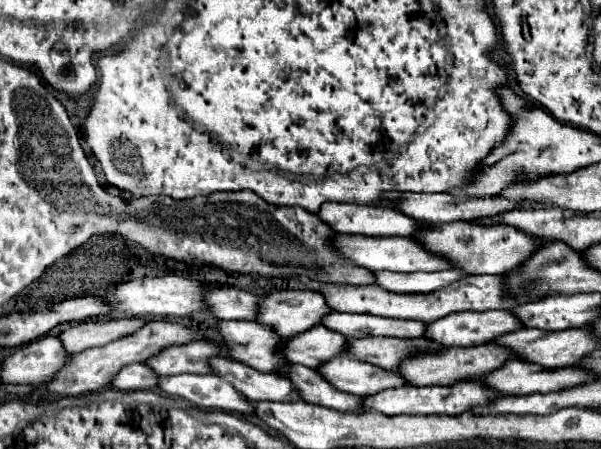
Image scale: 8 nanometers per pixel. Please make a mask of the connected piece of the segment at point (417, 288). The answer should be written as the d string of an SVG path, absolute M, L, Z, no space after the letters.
M374 271L374 279L376 285L392 291L392 293L428 293L428 291L436 291L436 287L444 287L444 283L452 283L452 279L460 279L466 275L460 275L458 271L434 271L434 273L392 273L392 271Z

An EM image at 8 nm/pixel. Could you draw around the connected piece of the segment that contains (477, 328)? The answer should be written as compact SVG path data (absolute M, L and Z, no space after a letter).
M504 309L490 311L462 311L446 315L424 329L424 339L434 341L442 347L470 347L496 339L508 331L522 329L520 321Z

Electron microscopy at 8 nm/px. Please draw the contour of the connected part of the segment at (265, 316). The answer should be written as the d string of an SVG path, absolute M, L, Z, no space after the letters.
M272 291L258 303L256 321L288 339L298 331L308 331L308 327L318 325L326 313L332 311L328 311L324 299L312 295L312 291Z

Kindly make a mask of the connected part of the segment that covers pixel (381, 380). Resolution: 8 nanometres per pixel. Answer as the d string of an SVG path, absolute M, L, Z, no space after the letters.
M344 353L322 363L316 371L338 391L360 397L404 385L396 371L384 371L380 367L372 367L370 363L360 363Z

